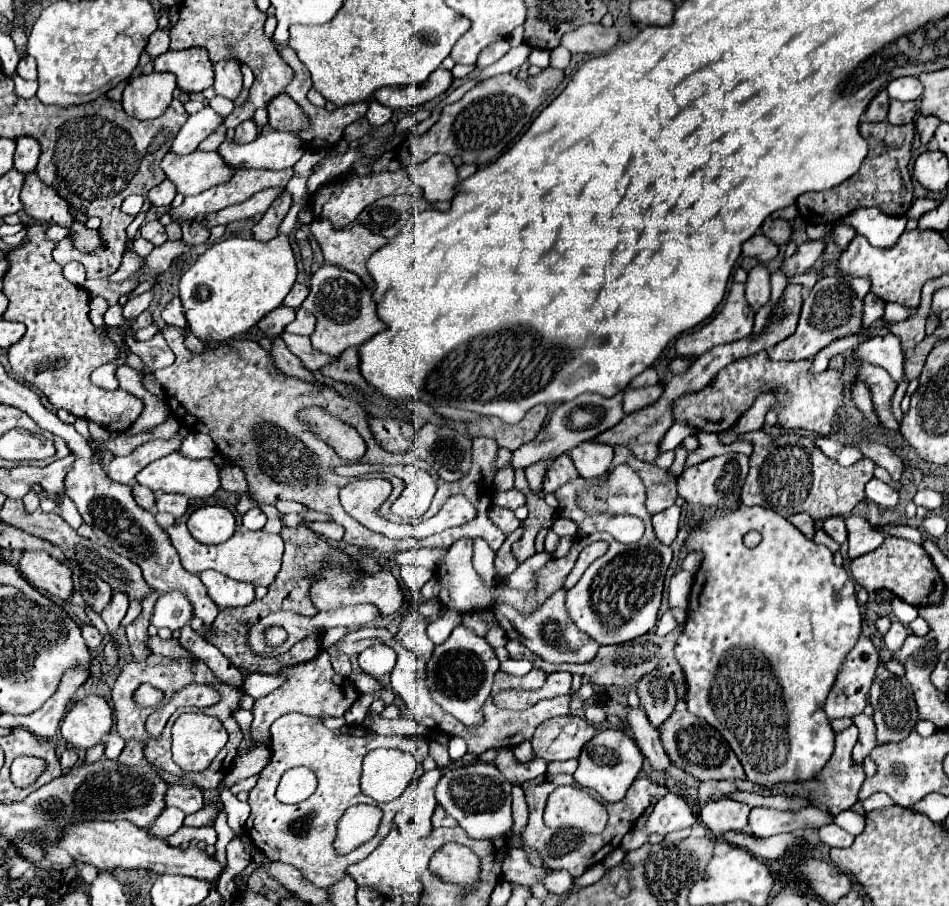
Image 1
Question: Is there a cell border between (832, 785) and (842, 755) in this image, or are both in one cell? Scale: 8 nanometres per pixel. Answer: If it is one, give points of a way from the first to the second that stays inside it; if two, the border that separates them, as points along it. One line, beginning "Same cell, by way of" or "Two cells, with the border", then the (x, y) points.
Same cell, by way of (835, 769)

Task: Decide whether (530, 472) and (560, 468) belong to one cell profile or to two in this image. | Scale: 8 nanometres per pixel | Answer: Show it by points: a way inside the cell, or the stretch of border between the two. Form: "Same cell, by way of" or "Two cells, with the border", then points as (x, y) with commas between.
Two cells, with the border (544, 492), (543, 481), (545, 480), (545, 475), (547, 469), (549, 468), (550, 462), (553, 462), (553, 458)

